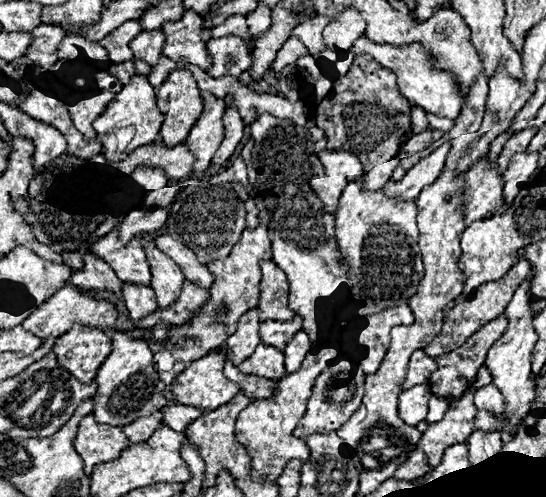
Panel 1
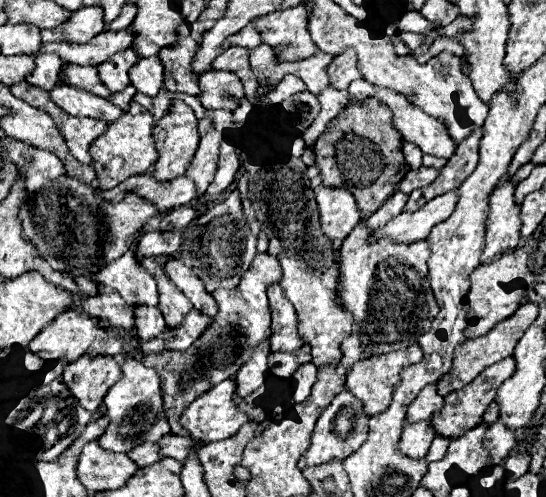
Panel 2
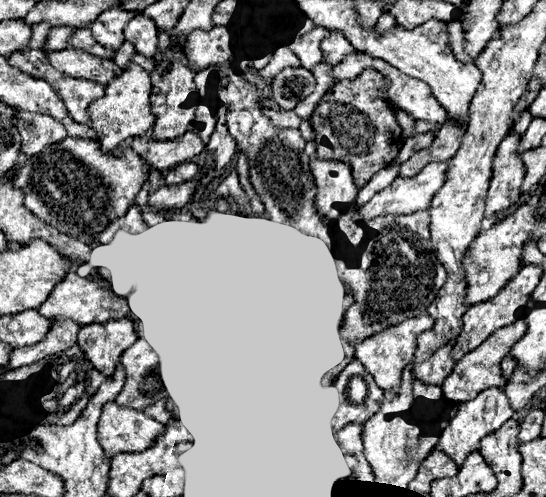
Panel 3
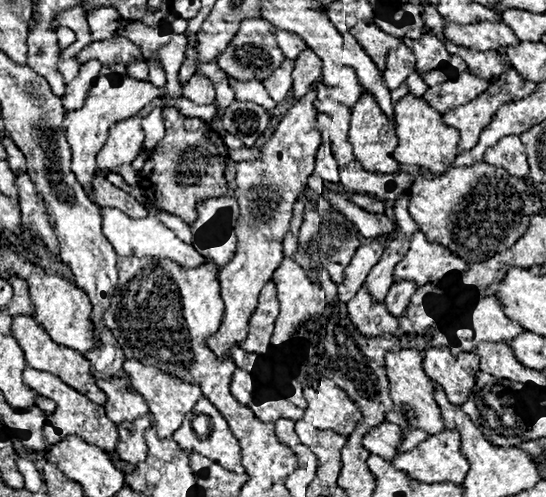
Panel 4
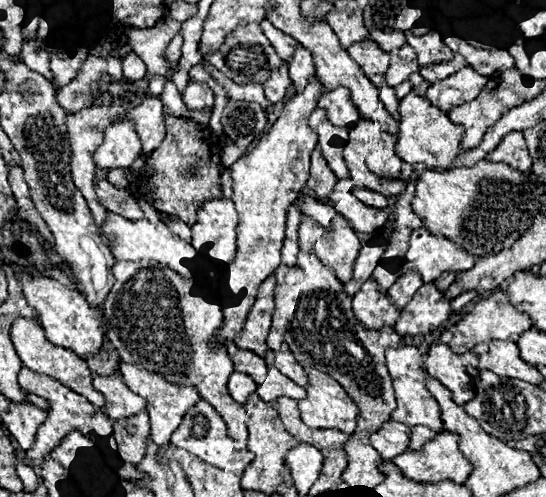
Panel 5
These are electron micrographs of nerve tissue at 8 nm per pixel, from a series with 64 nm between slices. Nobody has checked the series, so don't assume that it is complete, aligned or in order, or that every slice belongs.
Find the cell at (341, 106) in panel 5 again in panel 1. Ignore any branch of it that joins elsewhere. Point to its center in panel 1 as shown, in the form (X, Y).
(229, 57)

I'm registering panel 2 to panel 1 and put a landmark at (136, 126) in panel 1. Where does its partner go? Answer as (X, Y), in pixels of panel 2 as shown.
(132, 156)

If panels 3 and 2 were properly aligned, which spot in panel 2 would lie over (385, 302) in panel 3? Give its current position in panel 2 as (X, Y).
(378, 333)

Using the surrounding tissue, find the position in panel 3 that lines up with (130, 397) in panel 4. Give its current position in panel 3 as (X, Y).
(425, 354)

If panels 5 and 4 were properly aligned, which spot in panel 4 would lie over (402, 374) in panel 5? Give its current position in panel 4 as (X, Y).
(399, 375)

